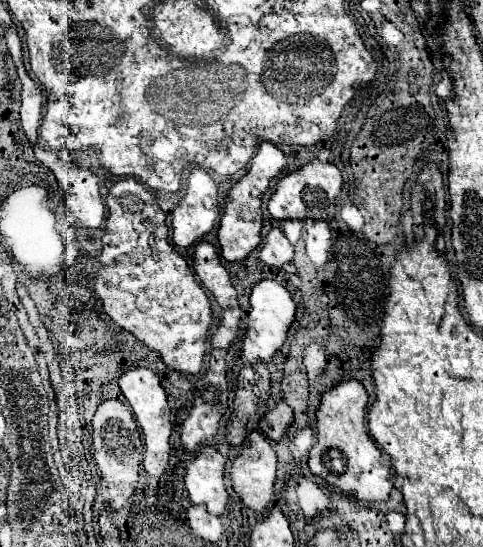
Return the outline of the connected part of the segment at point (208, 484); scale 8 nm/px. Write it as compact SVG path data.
M202 448L198 458L194 462L188 464L186 468L186 478L184 478L188 496L192 500L192 504L202 504L208 508L210 514L214 516L222 516L230 498L228 498L228 488L226 488L226 458L216 450L216 448Z

